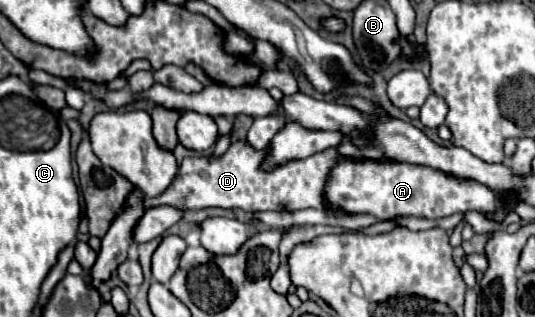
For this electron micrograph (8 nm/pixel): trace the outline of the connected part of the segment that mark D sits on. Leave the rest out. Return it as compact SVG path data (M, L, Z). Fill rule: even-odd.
M233 143L221 157L187 157L173 183L167 191L155 199L145 197L145 207L173 205L185 211L203 209L203 207L223 207L223 209L243 209L243 211L299 211L307 207L327 209L323 199L323 187L331 167L337 163L339 153L327 149L315 153L301 161L289 161L283 167L277 167L271 173L259 169L267 149L255 151L249 143Z

